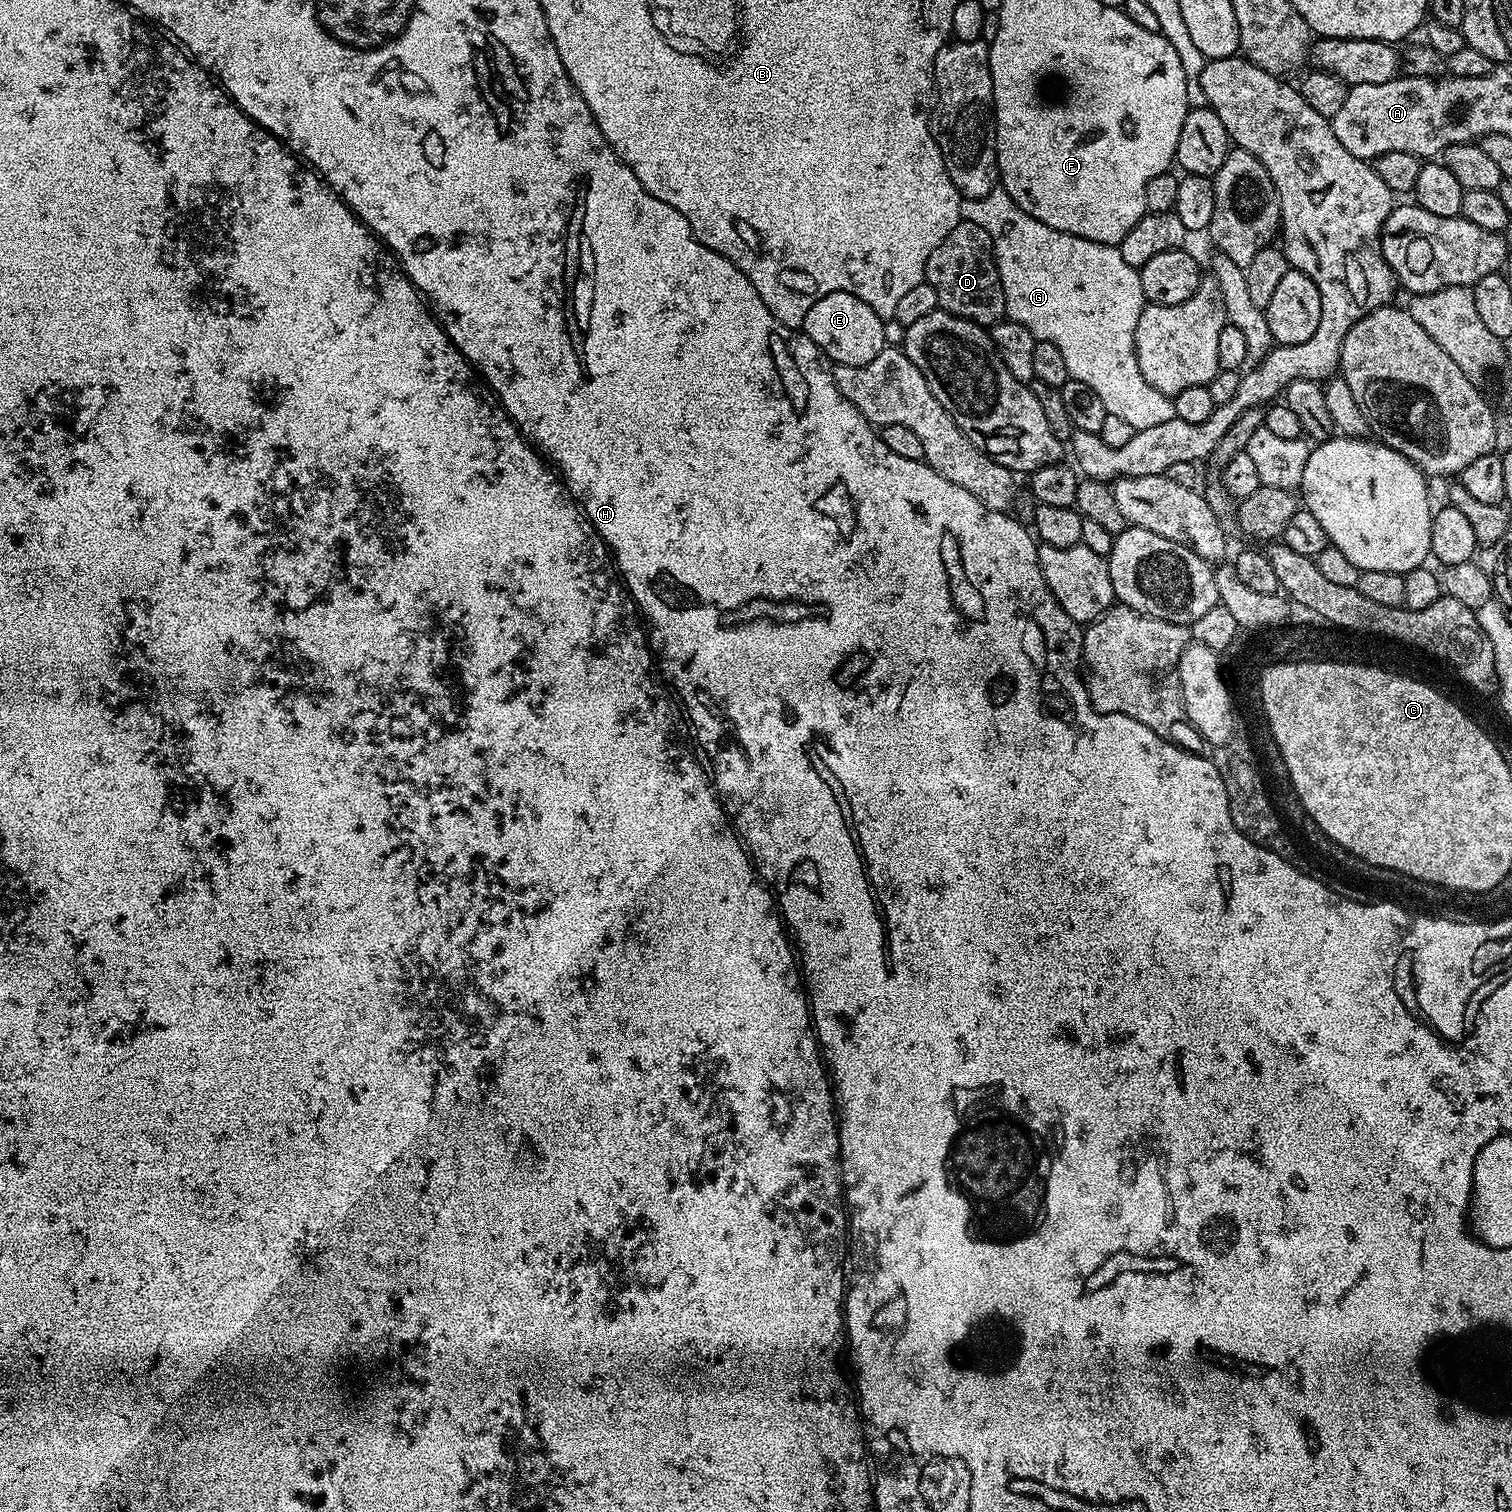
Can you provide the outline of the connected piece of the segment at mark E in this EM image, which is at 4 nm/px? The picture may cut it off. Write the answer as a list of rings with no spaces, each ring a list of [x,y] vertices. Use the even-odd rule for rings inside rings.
[[[832,291],[810,306],[803,319],[802,331],[808,336],[831,363],[860,366],[873,361],[886,347],[883,317],[874,313],[866,302],[846,291]]]

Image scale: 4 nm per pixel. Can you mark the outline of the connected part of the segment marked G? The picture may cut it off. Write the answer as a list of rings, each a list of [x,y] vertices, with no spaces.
[[[1003,186],[992,188],[990,194],[982,198],[965,199],[962,216],[990,234],[992,255],[996,258],[996,269],[1004,291],[1007,319],[1026,326],[1037,340],[1054,342],[1066,362],[1069,377],[1086,382],[1086,386],[1102,398],[1108,414],[1130,422],[1137,432],[1176,419],[1175,399],[1154,390],[1154,386],[1142,378],[1142,370],[1138,370],[1136,331],[1146,301],[1140,273],[1130,266],[1130,262],[1125,262],[1119,247],[1090,242],[1086,238],[1054,230],[1054,226],[1046,226],[1046,222],[1038,222],[1038,218],[1030,218],[1030,214],[1026,214],[1026,210],[1019,208],[1014,198],[1006,194]]]

